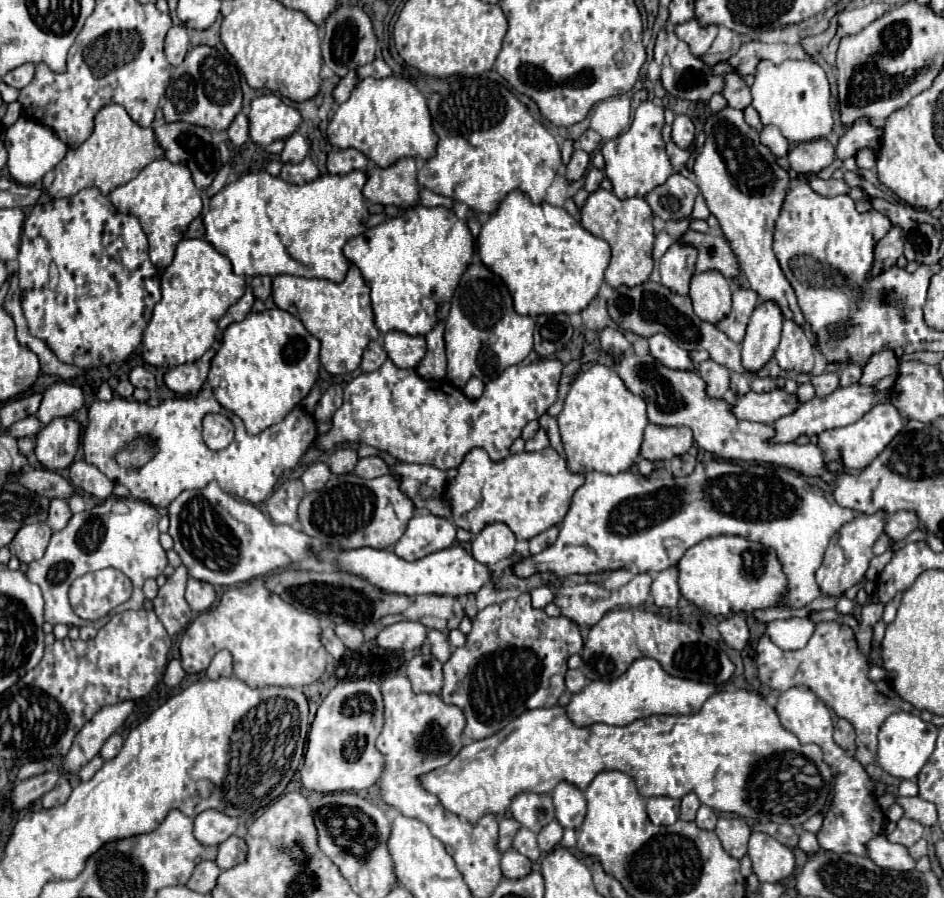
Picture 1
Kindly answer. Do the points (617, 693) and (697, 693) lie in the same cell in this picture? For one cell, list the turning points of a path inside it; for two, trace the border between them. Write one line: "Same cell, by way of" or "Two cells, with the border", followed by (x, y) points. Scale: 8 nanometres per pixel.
Same cell, by way of (620, 694)

